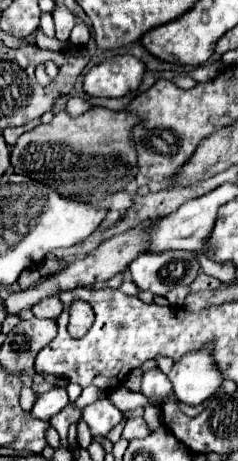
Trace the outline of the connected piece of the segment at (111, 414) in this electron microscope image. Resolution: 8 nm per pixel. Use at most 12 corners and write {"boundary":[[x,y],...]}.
{"boundary":[[104,398],[84,408],[82,420],[94,438],[122,420],[122,412]]}

